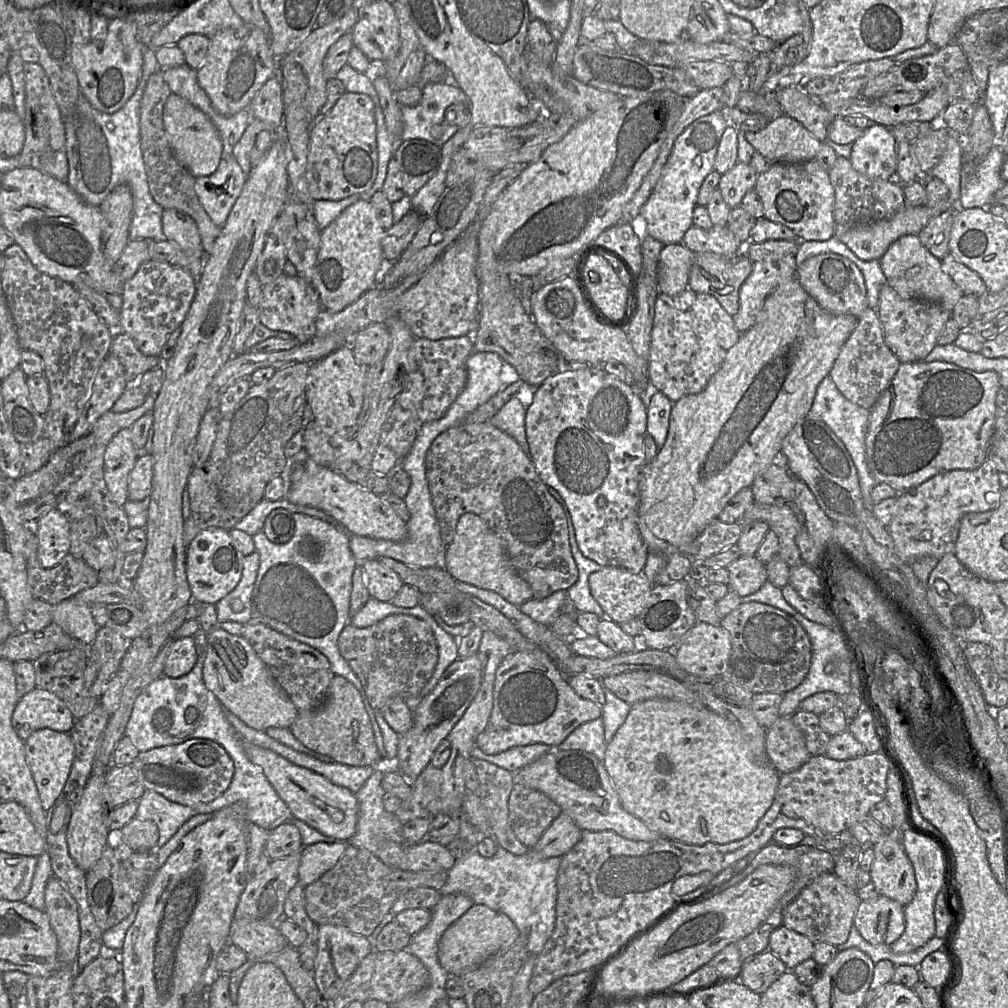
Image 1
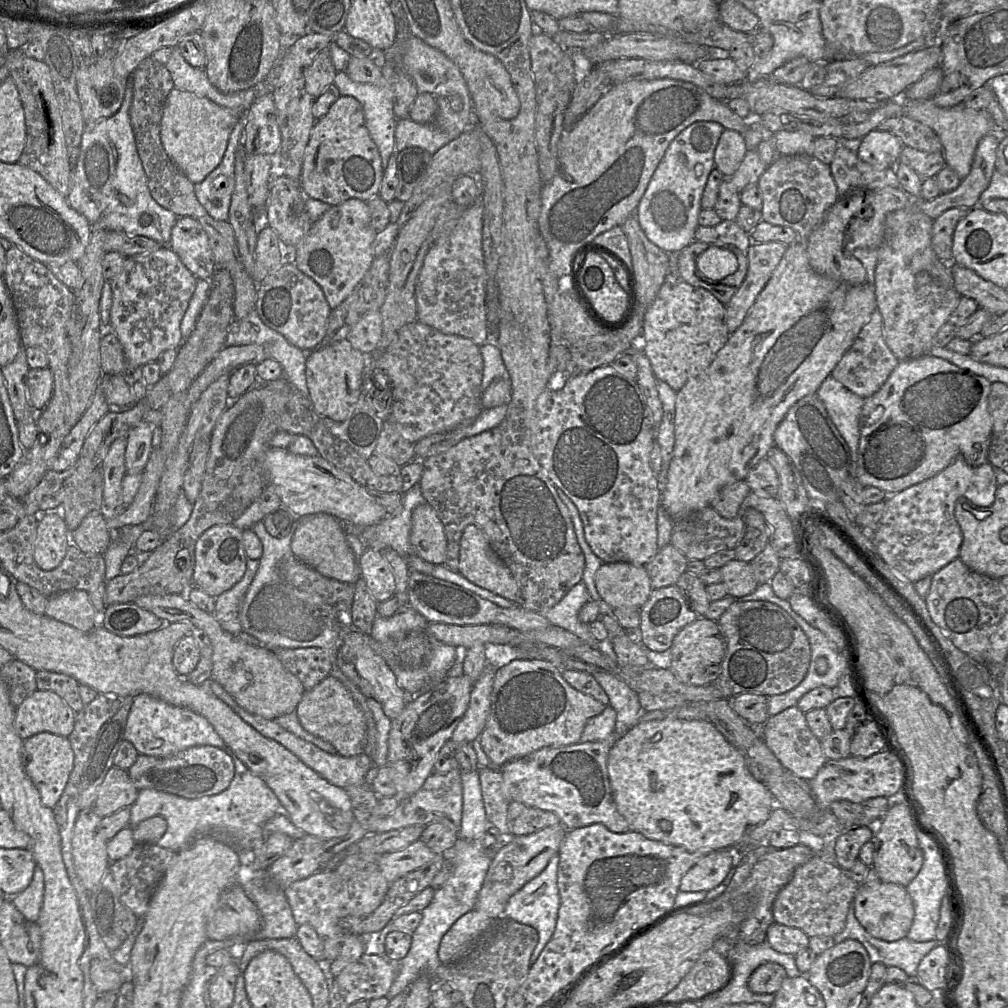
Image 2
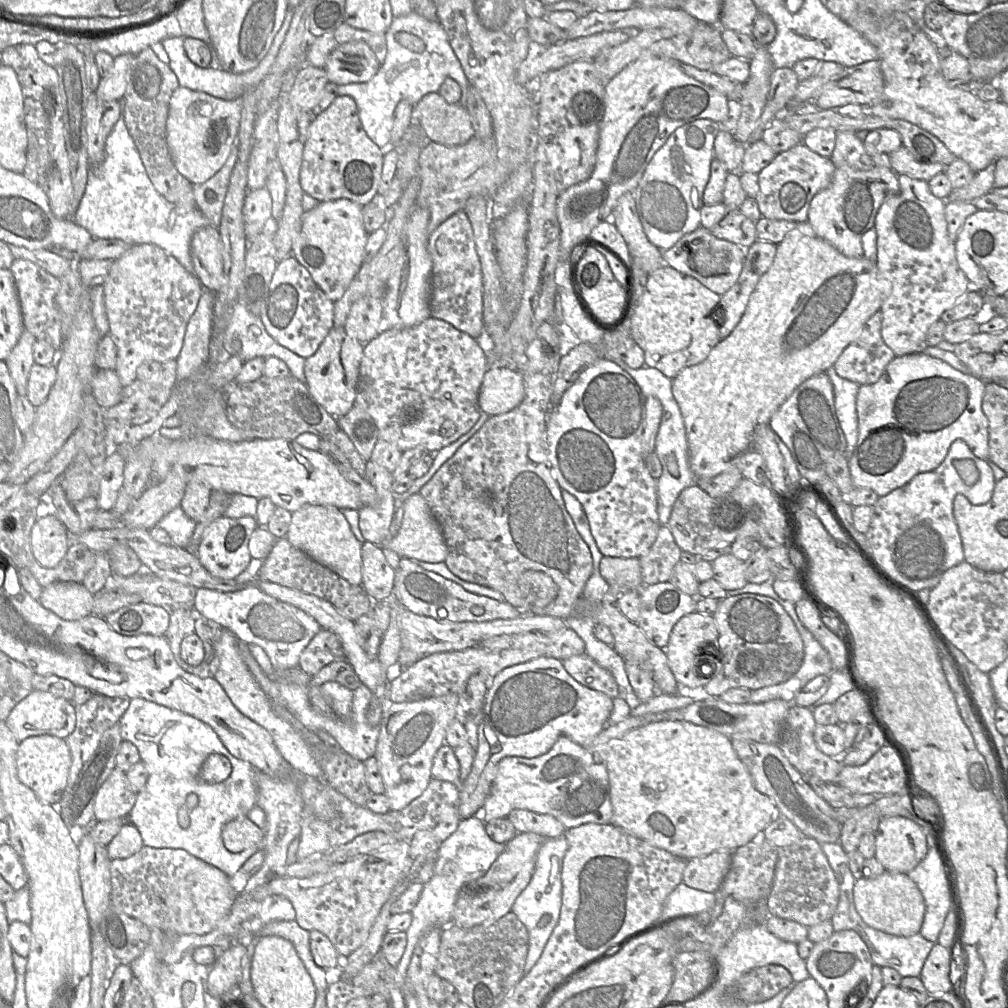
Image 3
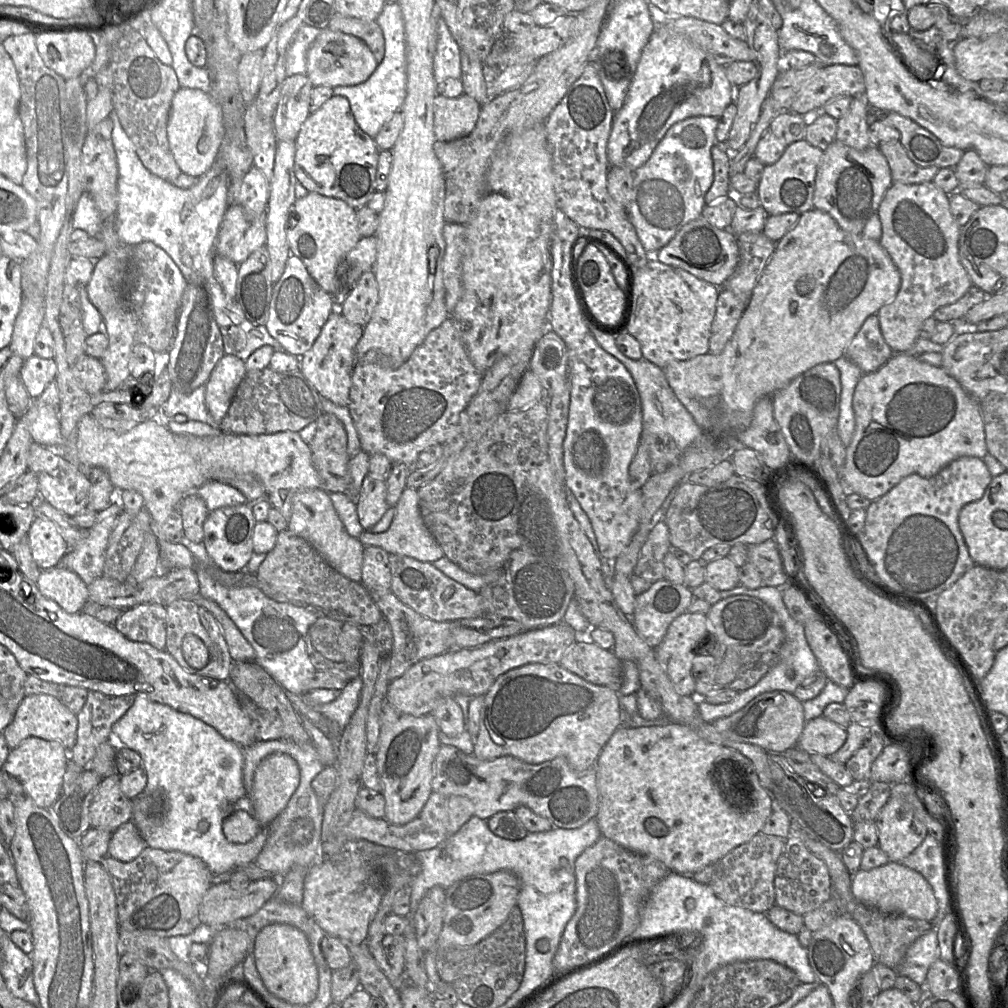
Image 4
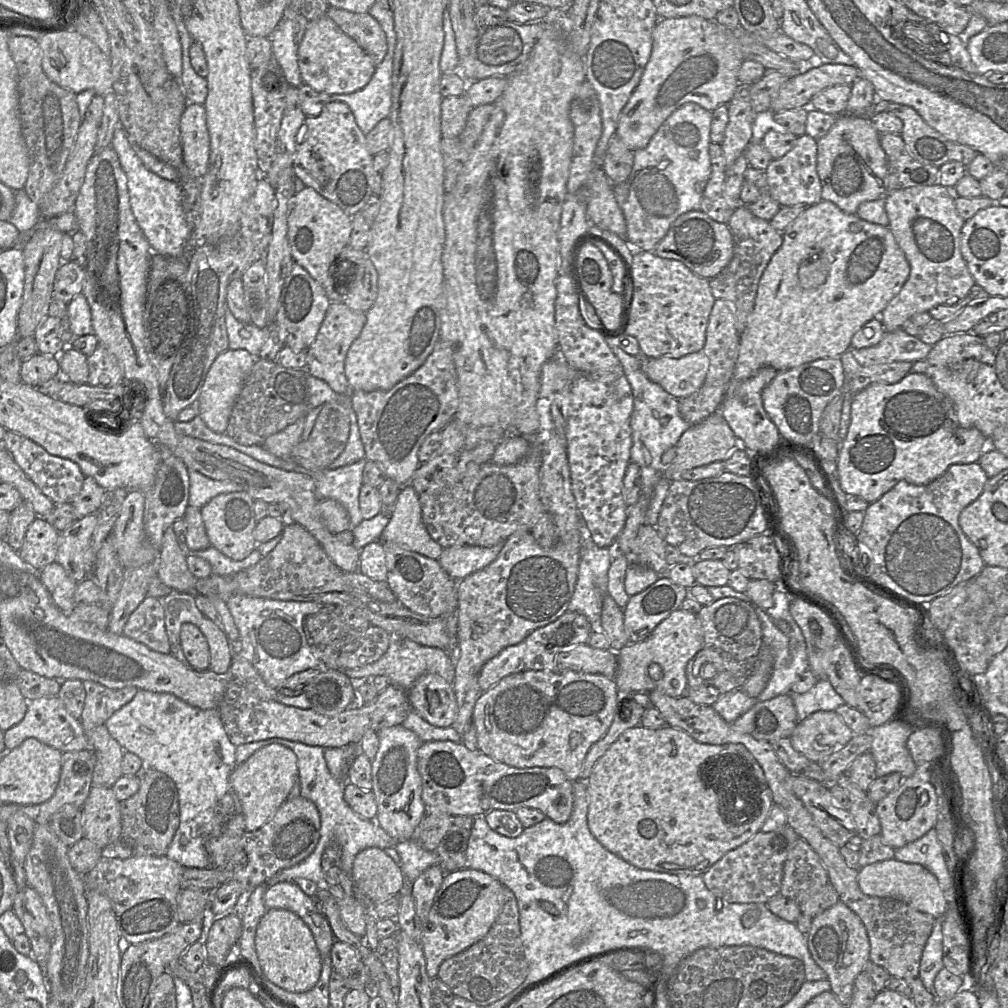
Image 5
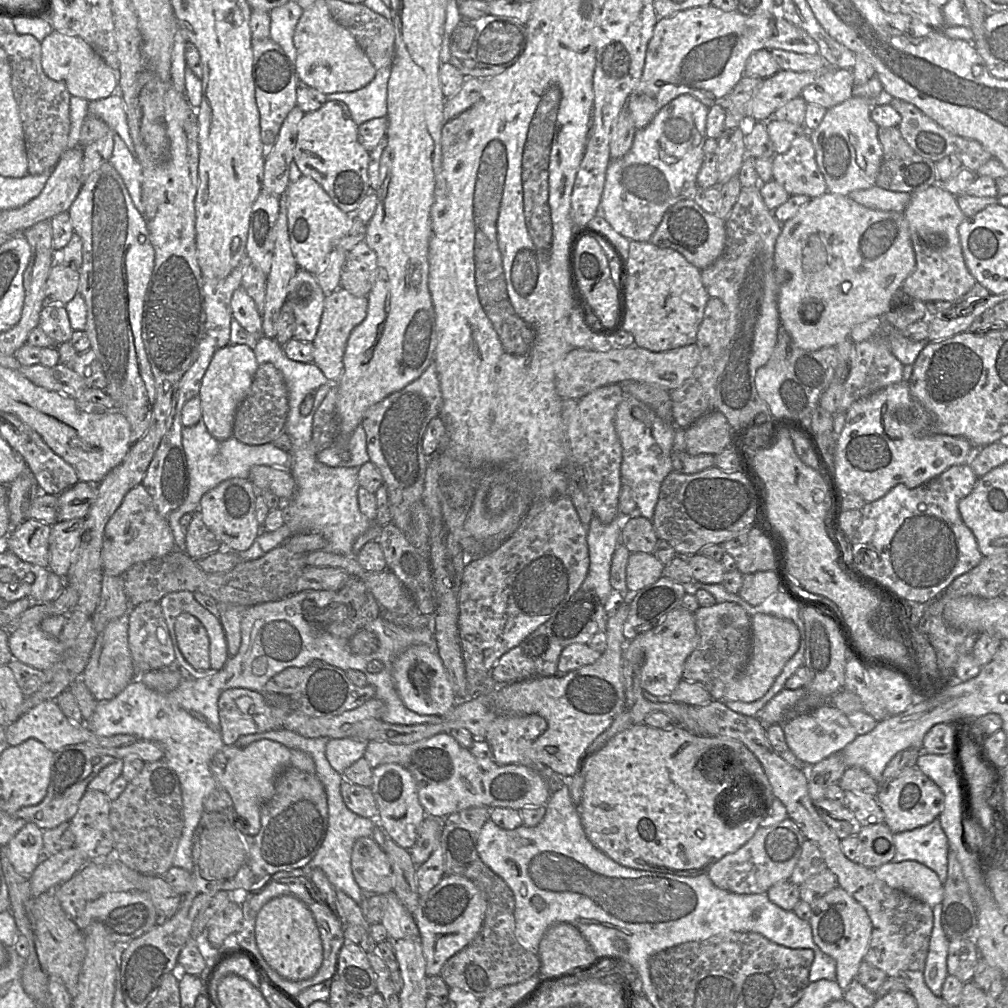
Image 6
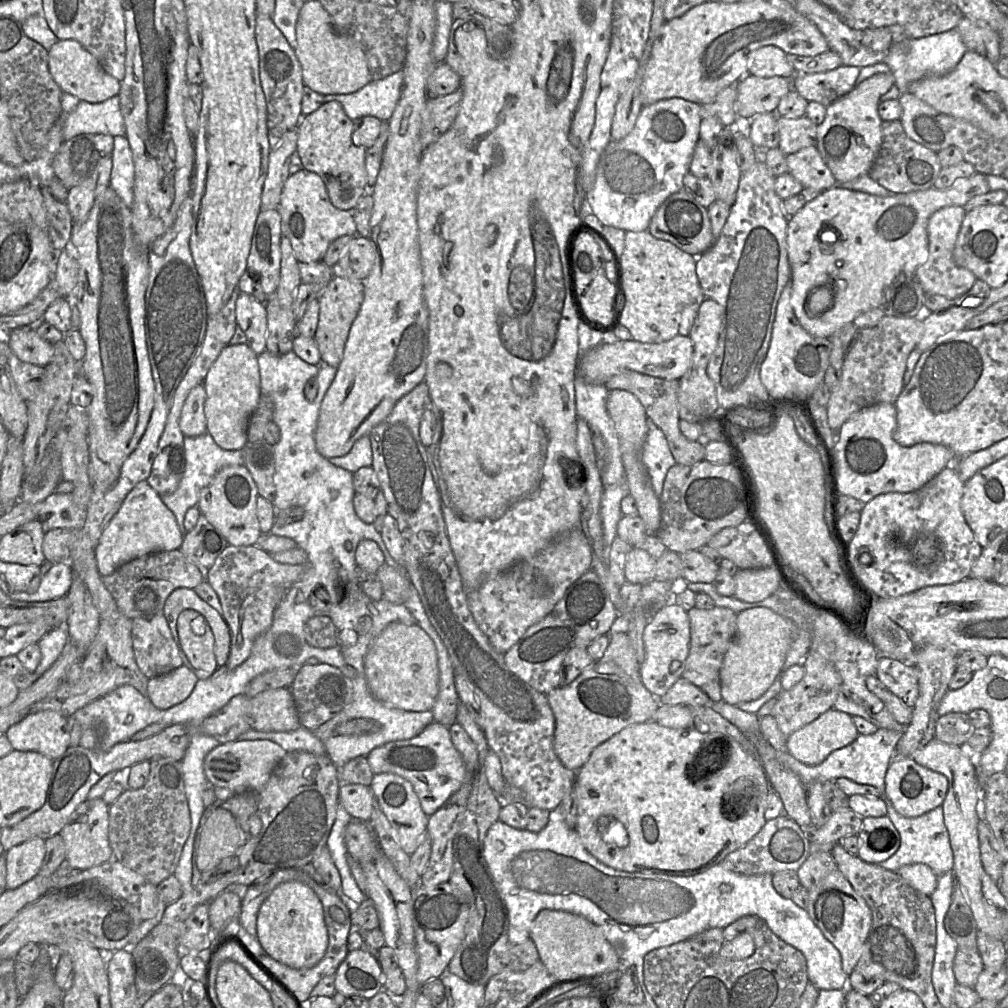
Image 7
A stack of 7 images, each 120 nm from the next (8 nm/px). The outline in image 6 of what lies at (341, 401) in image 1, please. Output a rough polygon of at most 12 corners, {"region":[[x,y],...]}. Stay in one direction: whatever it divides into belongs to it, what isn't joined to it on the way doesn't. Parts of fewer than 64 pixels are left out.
{"region":[[343,287],[325,297],[313,363],[331,384],[368,298]]}

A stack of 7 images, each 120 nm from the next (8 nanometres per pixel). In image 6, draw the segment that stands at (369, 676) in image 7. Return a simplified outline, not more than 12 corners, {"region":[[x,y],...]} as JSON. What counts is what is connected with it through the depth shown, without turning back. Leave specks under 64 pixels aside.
{"region":[[411,646],[393,680],[417,714],[445,716],[458,699],[439,654]]}

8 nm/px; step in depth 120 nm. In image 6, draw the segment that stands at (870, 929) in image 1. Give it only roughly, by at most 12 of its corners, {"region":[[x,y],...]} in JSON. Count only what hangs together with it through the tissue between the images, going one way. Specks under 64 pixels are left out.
{"region":[[919,862],[874,869],[889,887],[930,907],[942,903],[938,875]]}

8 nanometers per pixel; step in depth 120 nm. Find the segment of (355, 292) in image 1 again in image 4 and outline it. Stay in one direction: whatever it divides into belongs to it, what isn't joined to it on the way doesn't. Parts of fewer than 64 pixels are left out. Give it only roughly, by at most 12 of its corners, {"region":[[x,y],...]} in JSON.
{"region":[[309,192],[287,222],[290,252],[330,295],[360,238],[357,209]]}

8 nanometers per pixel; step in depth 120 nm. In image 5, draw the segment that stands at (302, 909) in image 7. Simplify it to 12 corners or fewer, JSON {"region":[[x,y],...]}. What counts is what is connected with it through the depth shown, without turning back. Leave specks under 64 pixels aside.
{"region":[[295,913],[260,919],[255,950],[266,977],[289,992],[318,982],[313,934]]}

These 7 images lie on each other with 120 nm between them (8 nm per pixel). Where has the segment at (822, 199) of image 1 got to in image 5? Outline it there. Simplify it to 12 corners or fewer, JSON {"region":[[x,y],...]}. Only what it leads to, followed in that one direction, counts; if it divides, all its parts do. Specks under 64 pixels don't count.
{"region":[[804,134],[765,170],[781,207],[818,204],[817,141]]}

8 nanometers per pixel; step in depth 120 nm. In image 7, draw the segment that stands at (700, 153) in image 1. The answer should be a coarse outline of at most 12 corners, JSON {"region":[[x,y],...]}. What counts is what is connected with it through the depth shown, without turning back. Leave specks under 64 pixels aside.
{"region":[[701,105],[643,106],[602,152],[589,212],[648,230],[683,189]]}

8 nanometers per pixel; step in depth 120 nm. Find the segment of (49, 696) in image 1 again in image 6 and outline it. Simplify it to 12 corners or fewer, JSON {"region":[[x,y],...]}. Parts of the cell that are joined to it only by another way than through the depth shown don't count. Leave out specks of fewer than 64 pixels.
{"region":[[44,701],[6,727],[9,746],[28,739],[52,752],[78,744],[118,748],[132,735],[103,737]]}

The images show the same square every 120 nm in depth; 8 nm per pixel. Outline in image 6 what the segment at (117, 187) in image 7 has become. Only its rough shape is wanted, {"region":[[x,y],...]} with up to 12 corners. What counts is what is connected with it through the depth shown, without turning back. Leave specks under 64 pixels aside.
{"region":[[118,134],[109,162],[143,215],[142,167]]}

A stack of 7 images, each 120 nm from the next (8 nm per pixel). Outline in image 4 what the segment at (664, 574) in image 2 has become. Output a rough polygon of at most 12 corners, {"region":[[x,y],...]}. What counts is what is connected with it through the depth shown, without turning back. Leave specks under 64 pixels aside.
{"region":[[668,527],[651,528],[634,574],[650,583],[664,579],[672,549]]}

